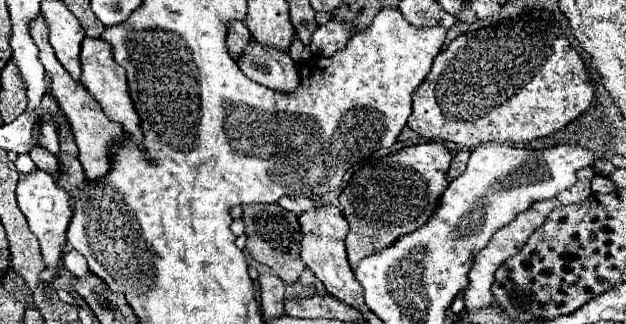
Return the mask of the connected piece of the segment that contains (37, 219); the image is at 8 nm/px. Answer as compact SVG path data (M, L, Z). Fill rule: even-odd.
M36 168L34 174L20 174L20 182L16 188L16 200L18 200L18 208L22 210L22 214L28 220L30 230L40 240L42 258L46 262L46 270L40 274L40 280L50 282L56 276L56 268L60 266L60 250L62 250L62 244L66 240L64 234L68 228L68 222L72 218L70 196L68 196L68 192L64 192L56 186L56 180L52 174Z

